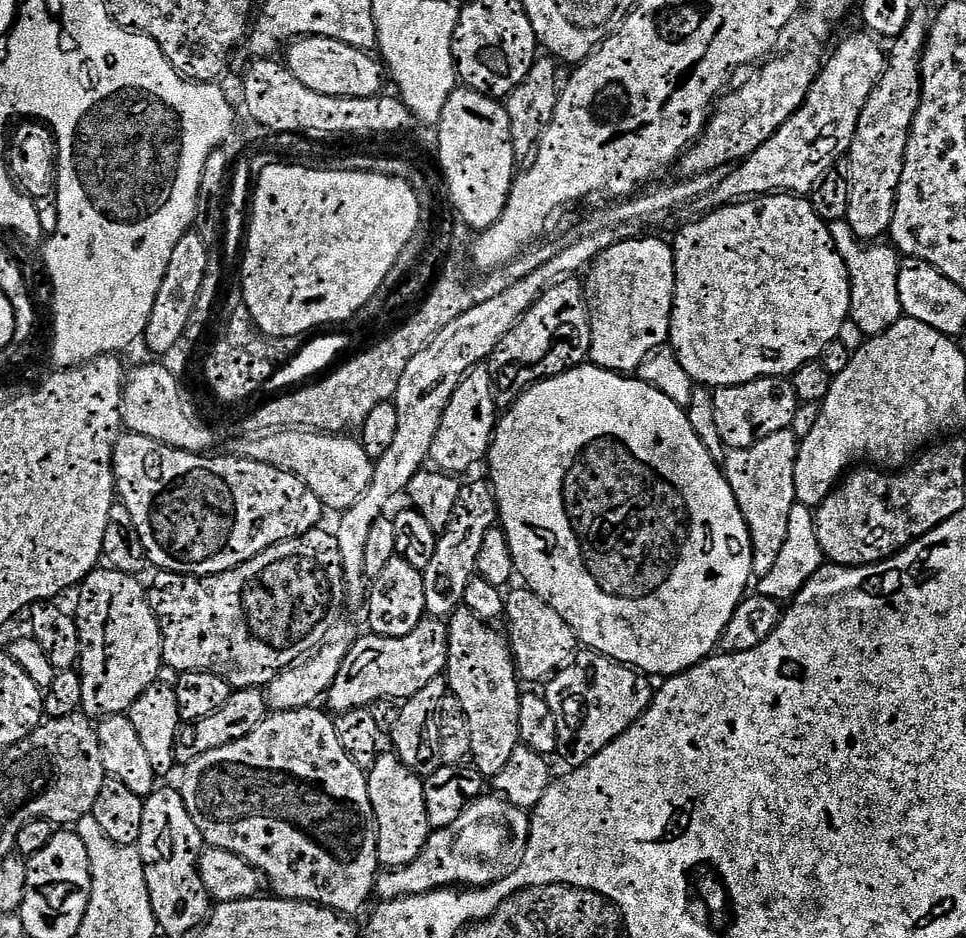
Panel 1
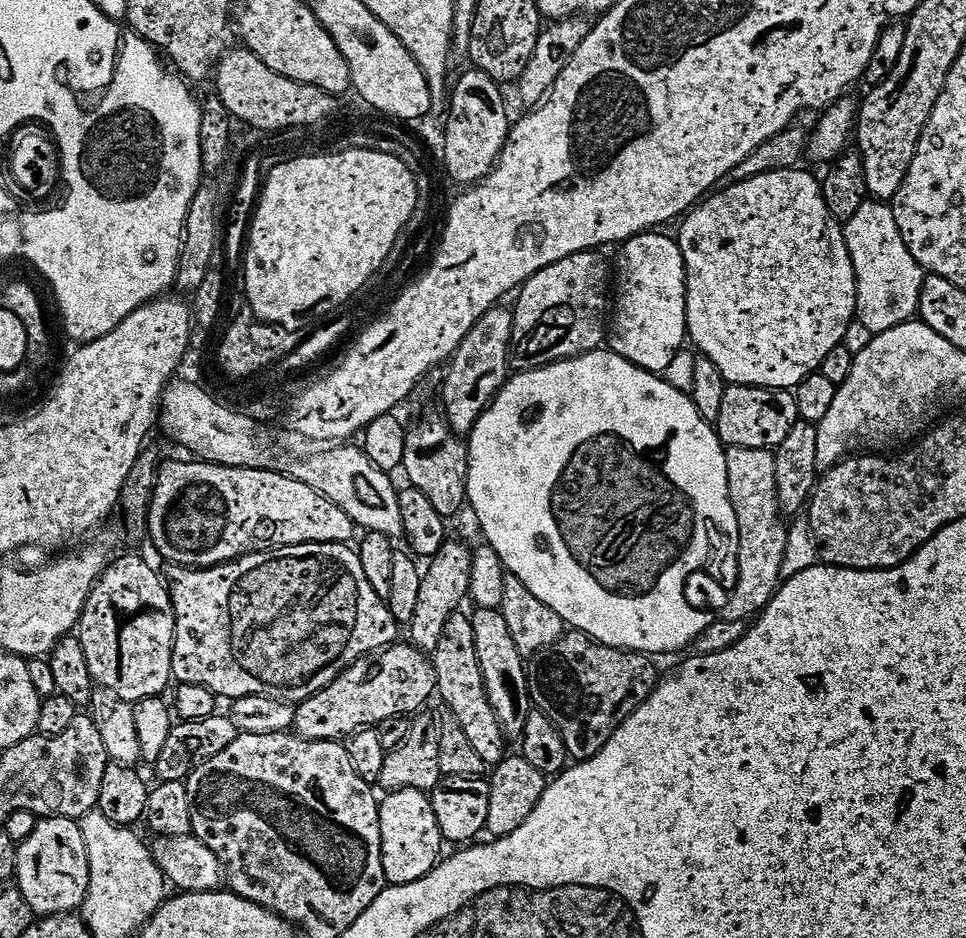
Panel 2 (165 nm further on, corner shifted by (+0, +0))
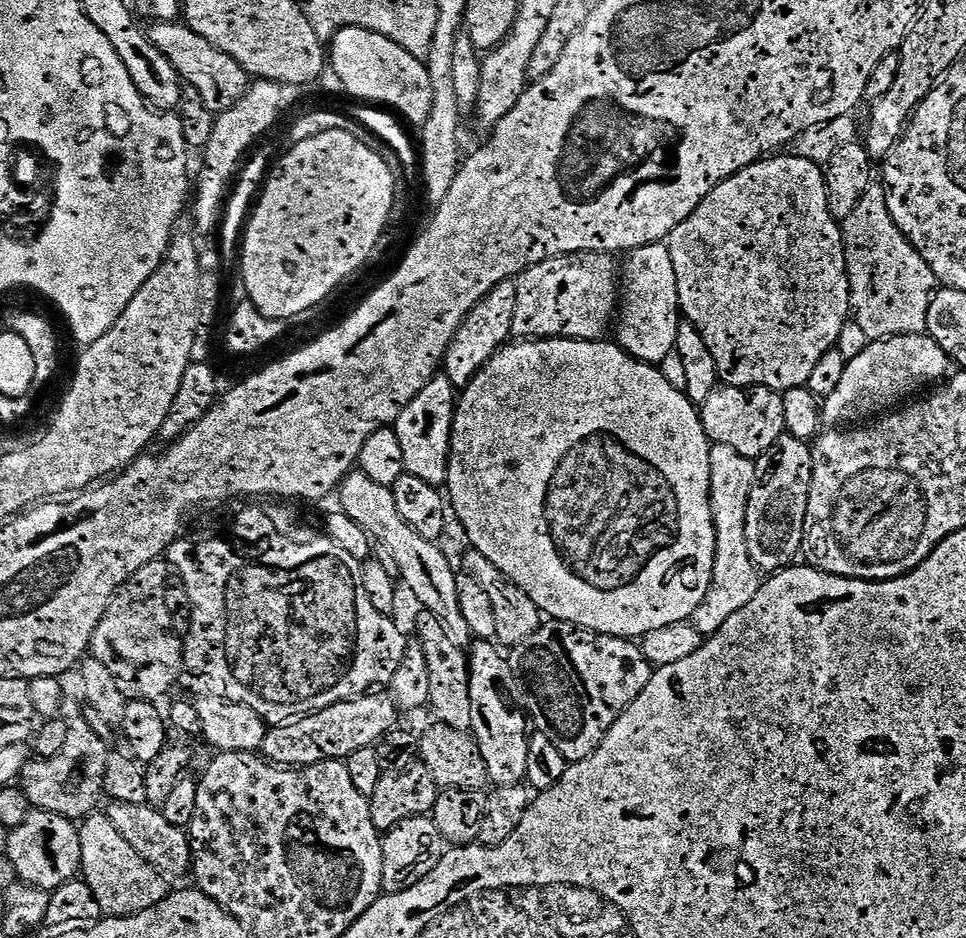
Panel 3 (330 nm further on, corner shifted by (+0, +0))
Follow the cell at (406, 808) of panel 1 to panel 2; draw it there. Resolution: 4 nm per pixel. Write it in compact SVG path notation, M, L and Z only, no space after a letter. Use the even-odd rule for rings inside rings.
M406 789L401 792L388 792L379 801L380 806L380 849L384 879L389 885L418 882L441 859L440 827L434 818L434 810L429 793Z

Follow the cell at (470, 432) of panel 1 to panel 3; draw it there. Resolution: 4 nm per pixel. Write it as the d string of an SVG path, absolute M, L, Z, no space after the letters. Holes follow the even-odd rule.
M510 279L498 282L494 290L490 290L490 294L486 294L468 311L462 326L458 326L442 361L443 375L450 378L450 382L457 390L463 390L482 371L486 362L490 362L492 355L509 343L512 336L514 309L517 306L516 282L515 279Z

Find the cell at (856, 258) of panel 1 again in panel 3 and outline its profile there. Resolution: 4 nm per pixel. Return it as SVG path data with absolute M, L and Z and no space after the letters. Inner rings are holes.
M869 186L866 194L858 198L858 206L850 210L850 218L842 221L842 231L844 257L848 267L848 281L852 295L851 315L861 333L869 341L884 340L887 336L927 333L928 307L937 291L938 281L936 275L930 270L930 266L926 266L926 262L918 254L918 250L914 250L911 242L900 233L894 218L890 218L883 187Z

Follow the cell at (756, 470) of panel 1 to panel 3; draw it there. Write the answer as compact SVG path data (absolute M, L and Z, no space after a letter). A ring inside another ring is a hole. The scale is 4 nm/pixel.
M712 444L709 464L709 486L712 525L715 528L715 556L712 566L712 581L708 593L692 615L690 623L707 638L724 625L730 614L738 614L758 594L762 580L758 569L748 558L748 553L738 550L744 539L744 522L750 486L754 482L755 463L749 457L730 450L730 446ZM737 548L737 552L736 552ZM757 576L757 577L756 577Z

